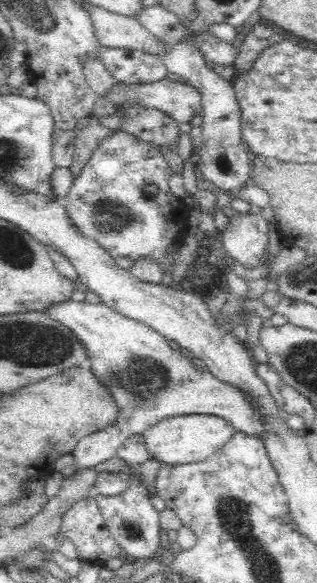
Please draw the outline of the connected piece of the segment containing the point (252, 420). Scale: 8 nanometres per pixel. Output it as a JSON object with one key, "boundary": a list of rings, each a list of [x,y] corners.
{"boundary":[[[70,301],[47,309],[55,321],[64,323],[88,349],[88,366],[108,386],[114,396],[120,417],[117,425],[97,434],[82,437],[72,448],[72,465],[77,471],[100,465],[117,455],[118,448],[132,435],[141,434],[163,417],[210,414],[228,421],[235,432],[260,440],[267,439],[268,416],[256,398],[232,382],[224,382],[205,366],[194,367],[191,358],[172,349],[160,333],[138,321],[128,319],[102,303]]]}

